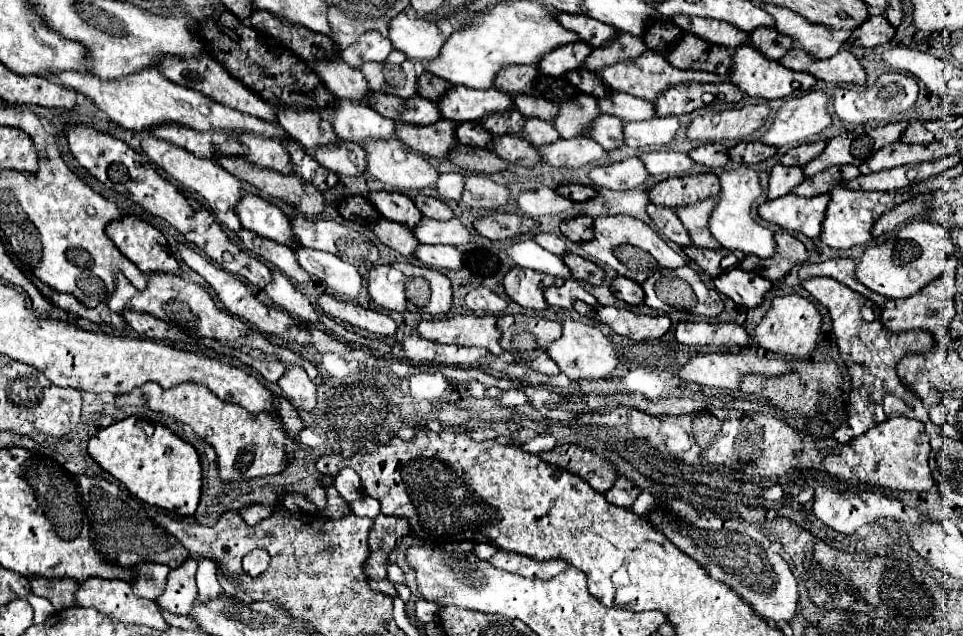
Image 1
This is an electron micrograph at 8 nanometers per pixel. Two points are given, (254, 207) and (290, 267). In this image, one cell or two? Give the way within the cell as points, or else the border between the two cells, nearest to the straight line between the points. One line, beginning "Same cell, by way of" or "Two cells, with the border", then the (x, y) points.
Two cells, with the border (242, 226), (254, 231), (257, 235), (261, 235), (261, 237), (272, 239), (294, 250)

